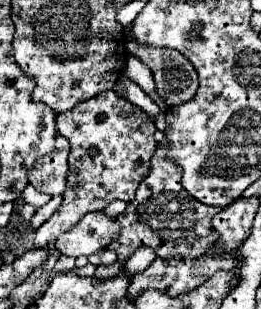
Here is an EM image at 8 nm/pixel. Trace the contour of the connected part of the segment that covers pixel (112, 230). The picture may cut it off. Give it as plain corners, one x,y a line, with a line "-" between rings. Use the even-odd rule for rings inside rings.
87,213
71,231
67,231
57,238
55,246
63,255
74,258
88,257
97,253
99,249
107,249
107,245
113,243
117,237
119,237
119,223
115,223
115,219
107,217
105,213

